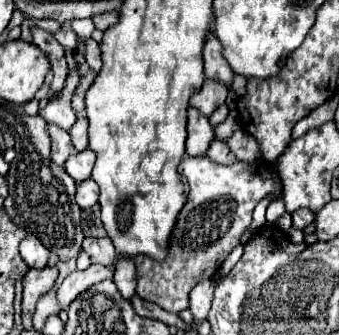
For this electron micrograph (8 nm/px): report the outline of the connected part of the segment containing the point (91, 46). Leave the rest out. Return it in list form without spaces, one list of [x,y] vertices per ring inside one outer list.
[[[86,39],[86,63],[90,65],[92,71],[100,71],[102,69],[102,57],[100,57],[100,45],[94,39]]]

